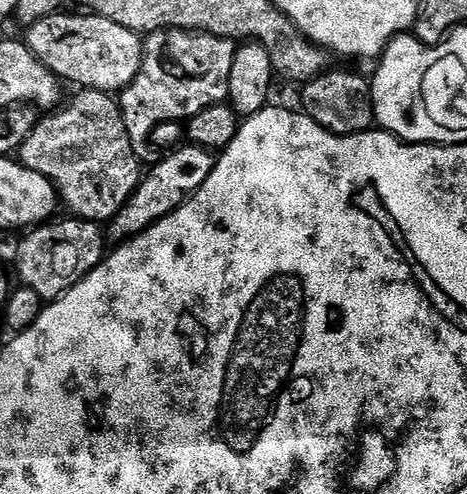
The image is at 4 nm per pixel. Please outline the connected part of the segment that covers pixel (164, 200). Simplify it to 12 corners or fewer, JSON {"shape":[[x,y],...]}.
{"shape":[[192,143],[162,156],[108,222],[128,243],[207,183],[215,157]]}

